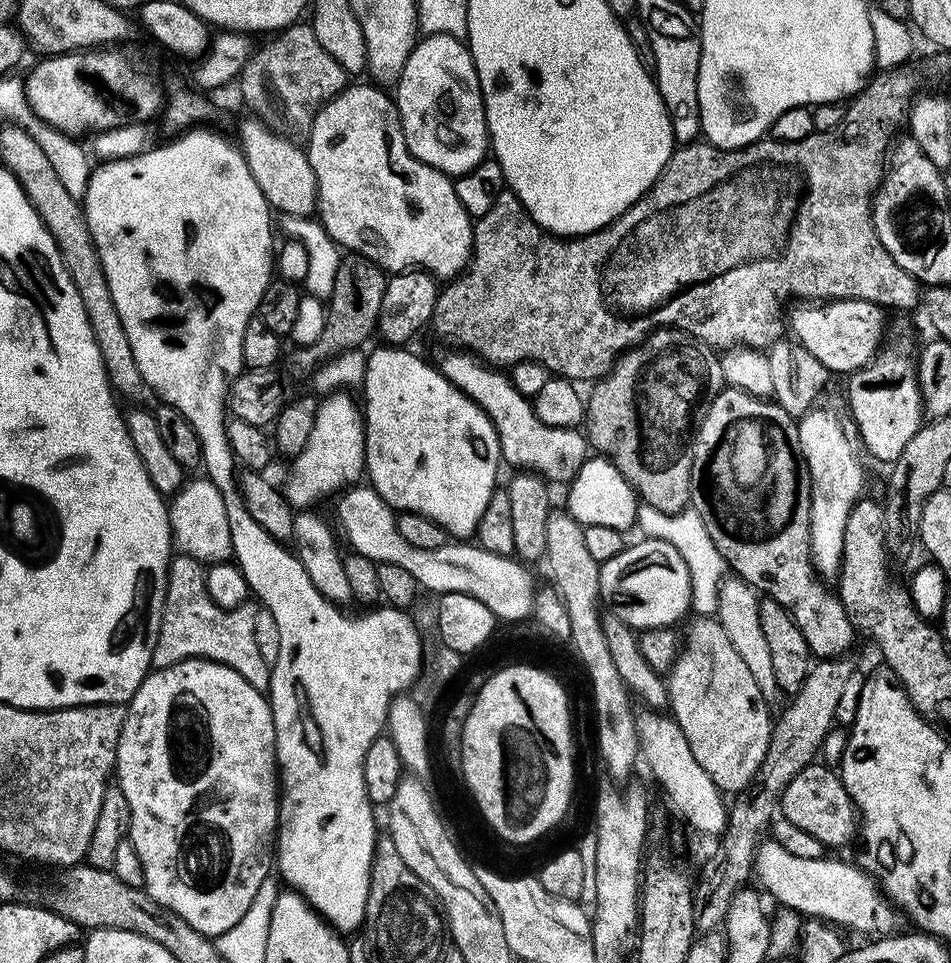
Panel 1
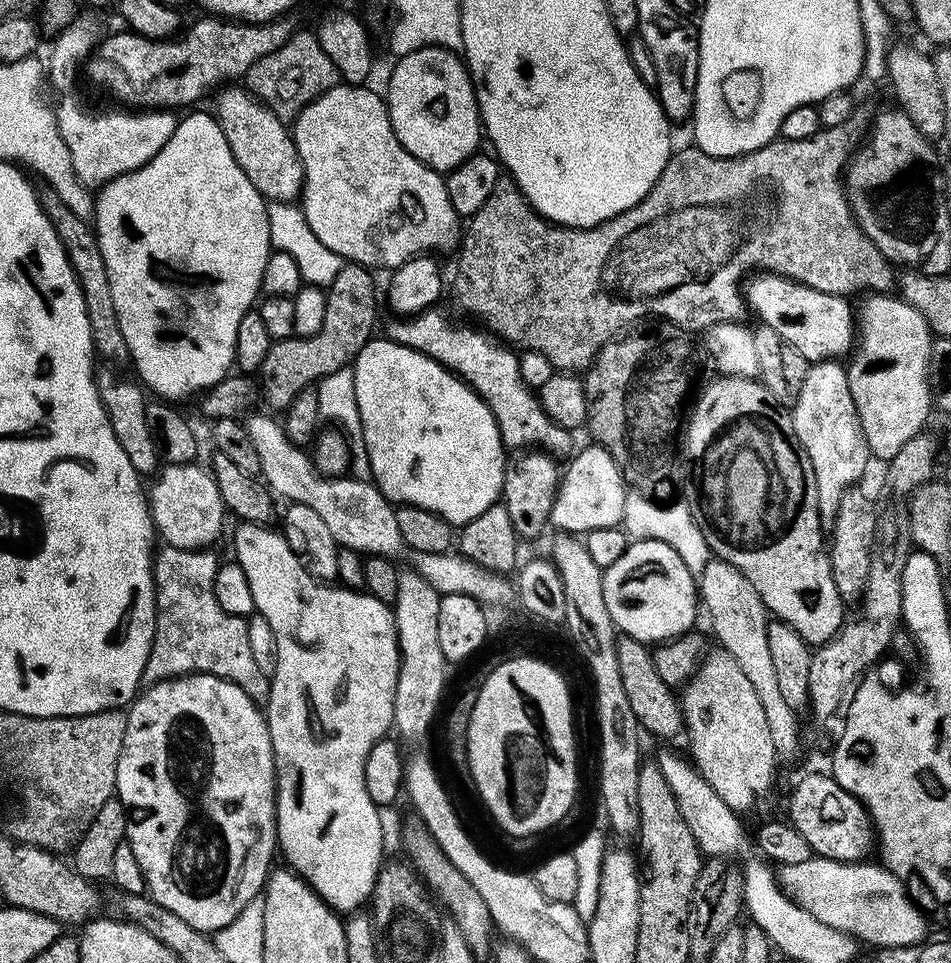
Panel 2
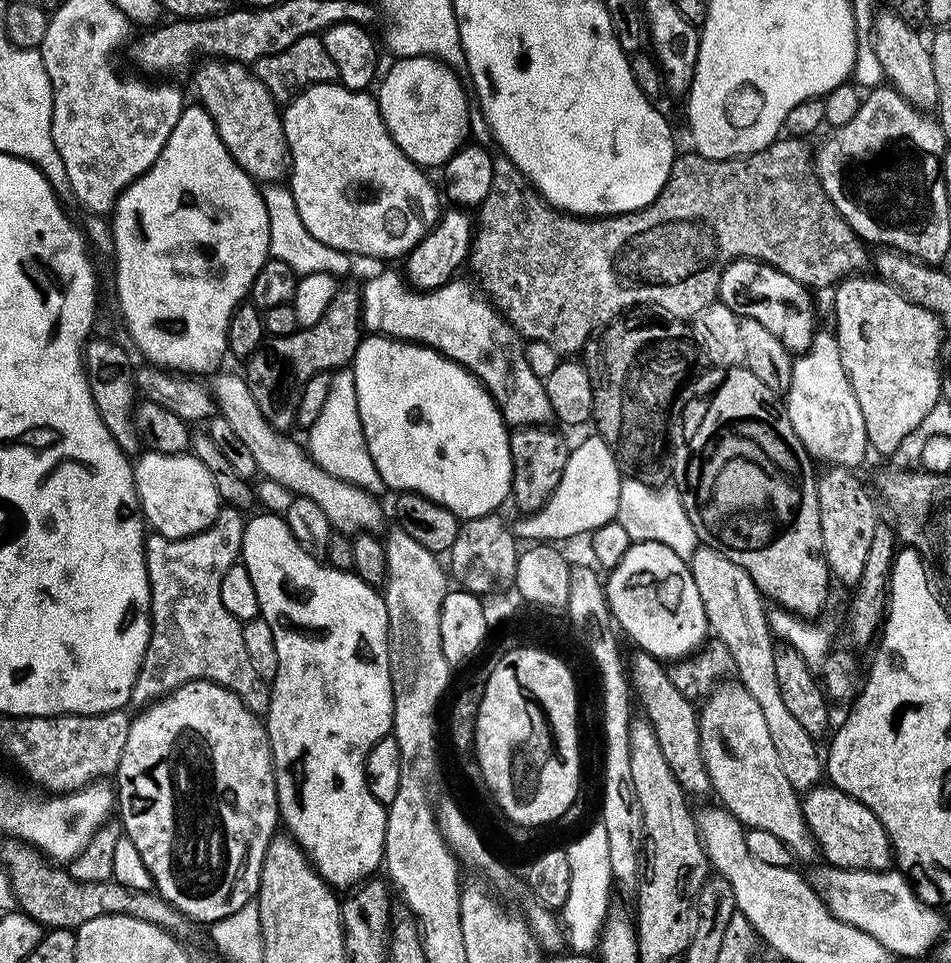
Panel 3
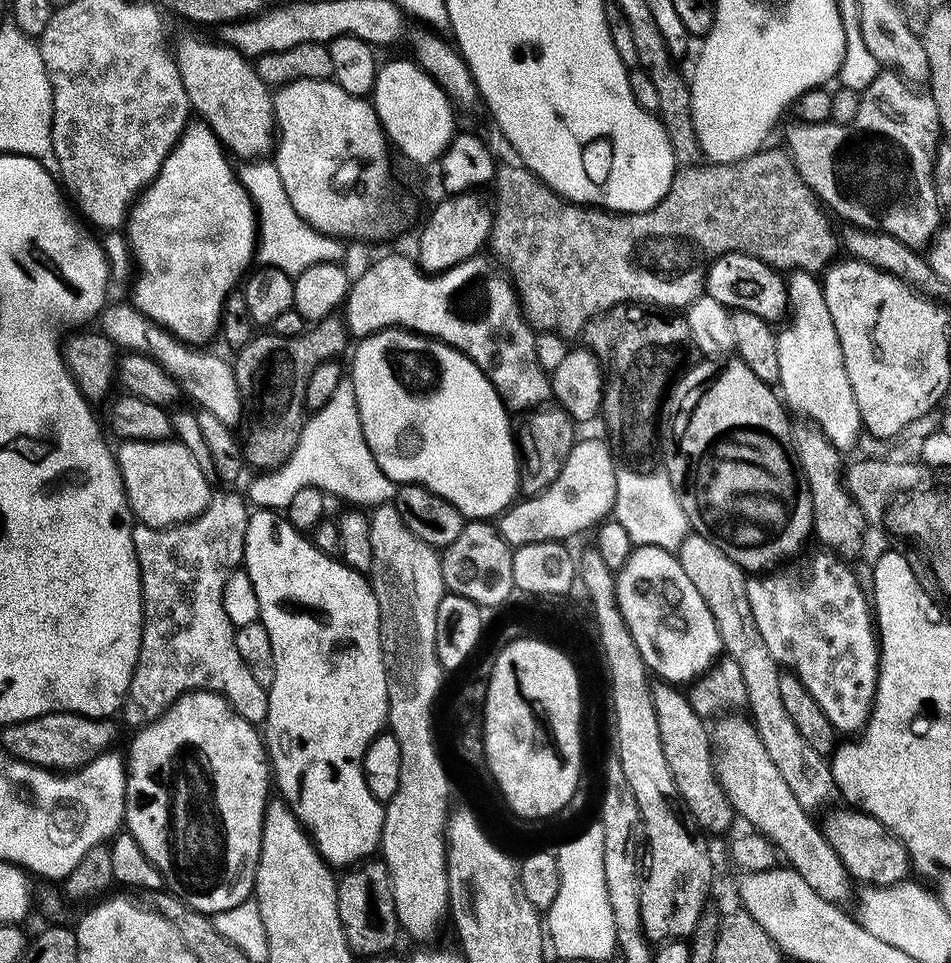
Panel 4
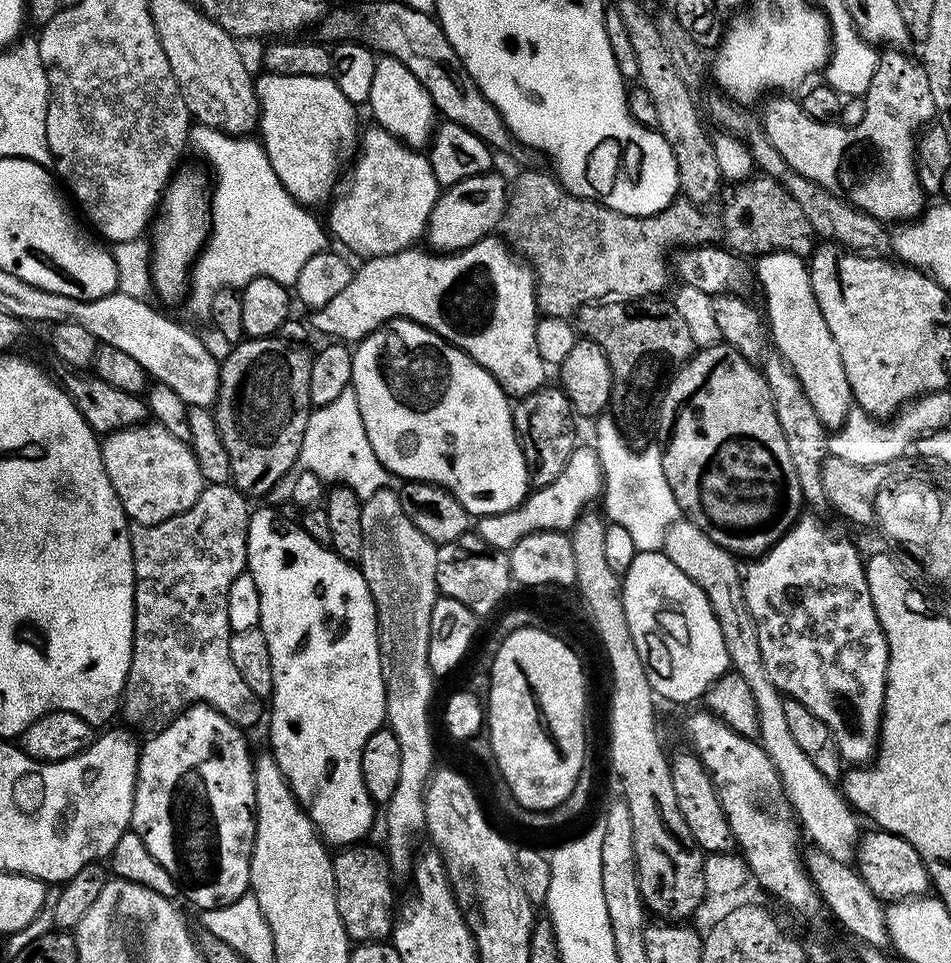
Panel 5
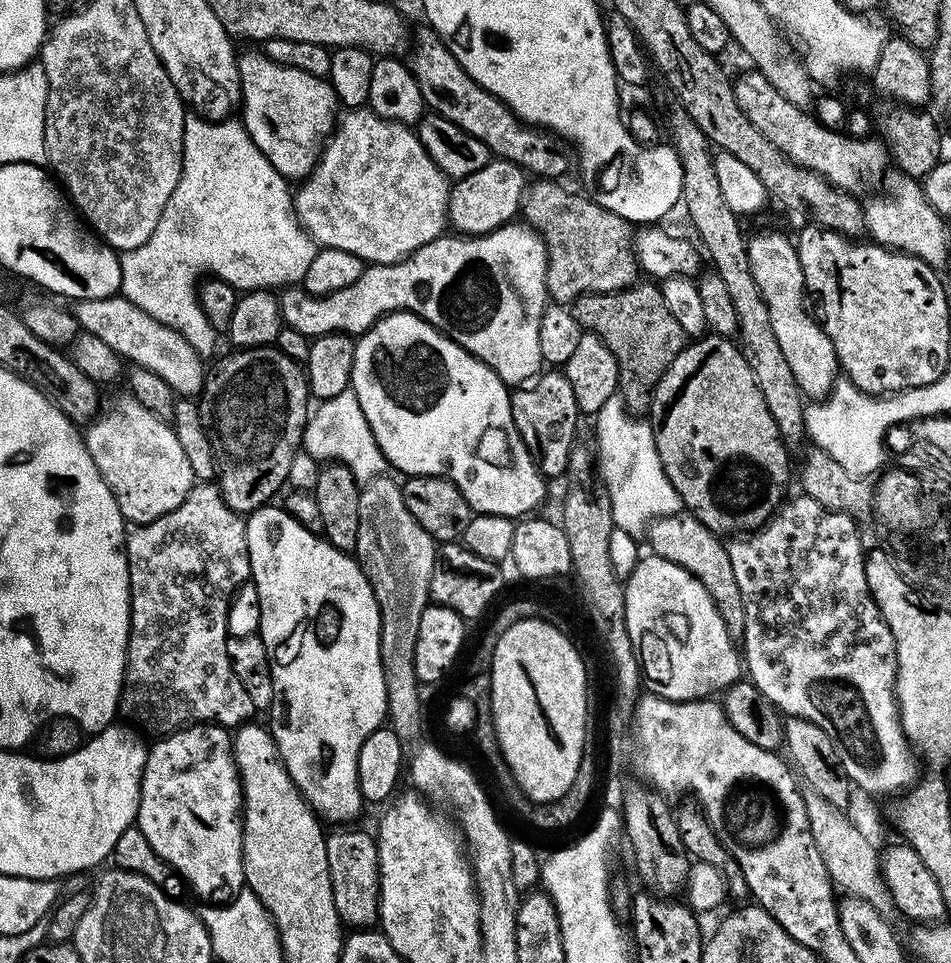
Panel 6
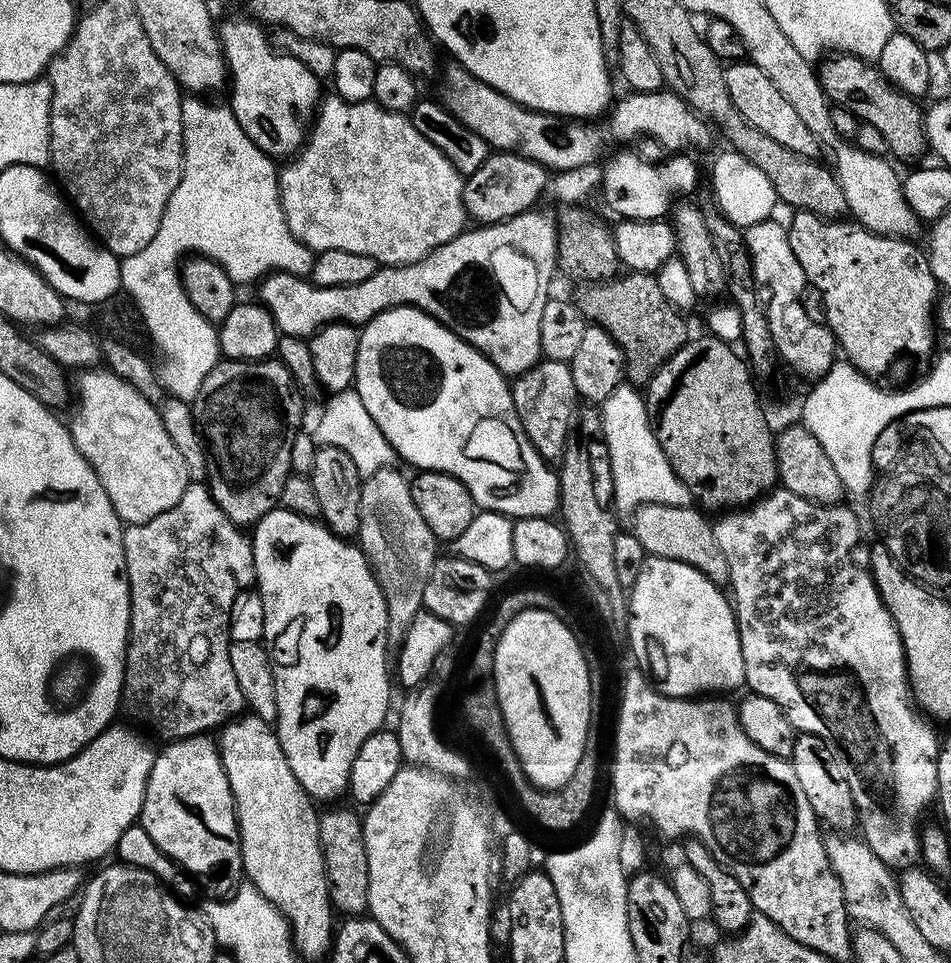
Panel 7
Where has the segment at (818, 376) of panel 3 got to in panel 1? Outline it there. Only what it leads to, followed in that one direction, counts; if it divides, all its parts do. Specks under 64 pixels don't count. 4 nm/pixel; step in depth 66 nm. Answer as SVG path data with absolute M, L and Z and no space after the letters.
M813 407L812 411L805 416L799 417L798 438L812 483L810 502L812 567L816 569L817 576L832 582L840 575L844 557L846 518L850 518L850 510L857 500L861 499L863 492L860 491L864 488L864 468L860 465L861 453L858 451L857 441L846 420L844 425L843 418L834 409L820 407Z

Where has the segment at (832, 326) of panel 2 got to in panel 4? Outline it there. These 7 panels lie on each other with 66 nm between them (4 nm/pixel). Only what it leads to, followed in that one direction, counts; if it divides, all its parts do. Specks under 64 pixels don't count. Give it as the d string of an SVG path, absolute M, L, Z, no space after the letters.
M727 252L708 265L704 273L704 292L714 298L714 302L722 302L726 309L758 314L758 318L776 322L790 308L785 279L779 276L777 269L758 258L741 252Z

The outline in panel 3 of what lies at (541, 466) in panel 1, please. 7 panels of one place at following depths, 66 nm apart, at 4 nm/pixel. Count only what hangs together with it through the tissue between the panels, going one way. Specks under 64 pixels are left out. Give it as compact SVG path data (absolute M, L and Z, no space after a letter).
M399 271L396 272L380 272L362 284L360 319L365 333L424 344L435 352L441 352L446 358L458 362L492 395L492 401L498 406L505 424L513 429L544 426L553 419L550 398L546 395L544 381L538 378L538 374L534 374L534 370L530 370L530 362L526 358L524 349L526 343L524 337L517 332L506 316L500 315L492 301L471 279L468 281L454 278L432 292L418 292L409 285Z

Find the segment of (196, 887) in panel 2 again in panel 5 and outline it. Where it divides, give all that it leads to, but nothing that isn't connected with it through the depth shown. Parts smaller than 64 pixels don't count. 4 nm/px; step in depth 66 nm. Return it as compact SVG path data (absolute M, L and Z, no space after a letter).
M193 704L191 708L184 709L179 716L175 716L170 726L155 733L151 738L143 741L138 762L138 774L136 775L136 789L134 790L134 806L132 807L131 831L146 842L146 850L158 858L161 866L171 874L182 886L182 896L189 900L199 910L209 908L221 908L238 898L242 898L250 888L250 858L254 846L254 834L256 833L256 795L254 794L254 752L248 749L248 740L245 733L237 726L231 724L218 710L214 710L209 704Z

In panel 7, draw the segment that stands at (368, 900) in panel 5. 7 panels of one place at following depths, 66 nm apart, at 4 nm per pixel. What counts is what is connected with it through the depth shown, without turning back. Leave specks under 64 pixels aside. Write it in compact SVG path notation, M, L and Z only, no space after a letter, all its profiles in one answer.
M328 806L319 813L318 838L322 846L322 858L324 867L328 870L328 893L332 899L333 909L337 913L345 912L348 918L356 918L367 913L368 899L370 898L370 862L366 858L366 842L364 841L364 822L361 813L355 807L336 808L340 806Z

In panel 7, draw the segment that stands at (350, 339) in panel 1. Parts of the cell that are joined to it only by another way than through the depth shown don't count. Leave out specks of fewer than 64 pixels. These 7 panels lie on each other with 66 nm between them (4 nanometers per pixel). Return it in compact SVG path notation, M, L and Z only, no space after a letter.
M279 358L221 359L202 378L202 386L190 403L200 439L211 457L208 489L230 522L255 526L279 505L282 482L292 472L291 447L304 420L303 398L302 389Z

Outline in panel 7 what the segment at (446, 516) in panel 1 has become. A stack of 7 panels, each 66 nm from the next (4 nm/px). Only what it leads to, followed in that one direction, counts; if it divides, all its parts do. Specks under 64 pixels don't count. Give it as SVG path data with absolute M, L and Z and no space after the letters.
M402 307L402 308L391 308L390 310L386 310L382 314L378 314L375 318L373 318L369 324L363 325L362 331L360 332L360 345L358 346L358 366L356 367L356 383L354 385L356 389L356 393L362 398L362 406L366 406L367 412L370 413L370 418L374 418L374 422L378 426L378 430L382 430L382 434L386 438L386 442L390 442L390 446L394 451L396 451L397 457L401 461L405 460L408 464L413 464L413 469L423 470L425 472L445 472L446 474L450 474L454 478L458 478L458 482L462 482L462 486L466 486L466 490L470 490L470 494L472 495L472 501L476 503L477 509L492 511L492 512L500 512L502 515L507 516L509 518L519 518L521 516L546 516L551 517L553 513L557 511L560 507L560 482L555 471L552 472L550 469L549 461L543 460L541 456L538 454L538 450L534 450L534 446L531 442L526 438L526 434L522 430L522 422L518 422L518 414L514 410L514 398L512 397L512 390L509 384L509 381L506 379L504 373L498 371L497 368L491 362L485 358L485 356L480 353L473 344L467 344L465 340L462 338L458 338L449 328L445 326L445 324L440 324L433 318L430 314L426 314L422 310L418 310L417 308L410 307Z

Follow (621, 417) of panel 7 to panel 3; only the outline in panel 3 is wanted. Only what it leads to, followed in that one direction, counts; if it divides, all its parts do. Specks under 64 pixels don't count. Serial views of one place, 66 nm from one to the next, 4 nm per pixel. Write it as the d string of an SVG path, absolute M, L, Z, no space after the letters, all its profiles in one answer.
M628 478L621 479L620 486L620 502L616 519L621 526L625 527L626 534L630 536L633 543L662 542L678 557L691 561L700 543L693 524L685 512L679 489L669 486L669 488L656 490L646 484L639 484L636 480L628 481Z

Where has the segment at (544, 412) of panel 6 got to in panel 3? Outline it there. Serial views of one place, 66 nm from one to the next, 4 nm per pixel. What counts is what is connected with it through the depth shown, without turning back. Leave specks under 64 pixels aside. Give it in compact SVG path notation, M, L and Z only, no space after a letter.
M529 426L515 429L509 435L510 458L512 459L511 503L516 503L519 513L532 514L546 504L558 482L562 482L562 470L566 470L570 444L567 444L552 426Z

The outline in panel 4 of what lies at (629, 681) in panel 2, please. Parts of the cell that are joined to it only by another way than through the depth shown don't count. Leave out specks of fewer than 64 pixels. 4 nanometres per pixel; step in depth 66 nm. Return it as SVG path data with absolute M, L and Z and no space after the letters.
M656 682L652 684L654 714L658 718L658 735L662 737L662 754L666 754L666 766L674 774L674 786L680 795L680 803L696 819L695 827L708 832L724 832L734 821L732 803L720 784L714 759L714 740L705 717L694 714L687 695L679 687Z

